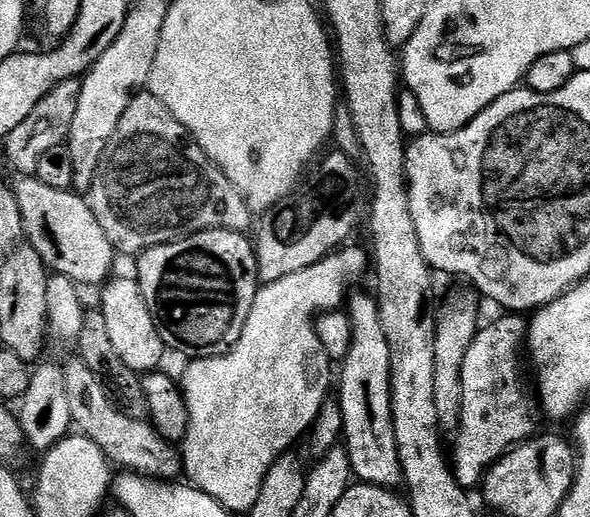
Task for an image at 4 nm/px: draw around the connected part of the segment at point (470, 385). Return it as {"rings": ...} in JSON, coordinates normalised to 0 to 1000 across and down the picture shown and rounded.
{"rings":[[[871,603],[851,613],[858,615],[844,615],[832,631],[819,629],[812,636],[800,673],[793,673],[793,689],[786,689],[783,818],[776,824],[776,849],[769,855],[769,886],[766,878],[766,915],[785,944],[808,942],[837,896],[908,839],[907,787],[900,764],[897,770],[885,749],[885,723],[878,718],[878,675],[886,675],[895,623]]]}

